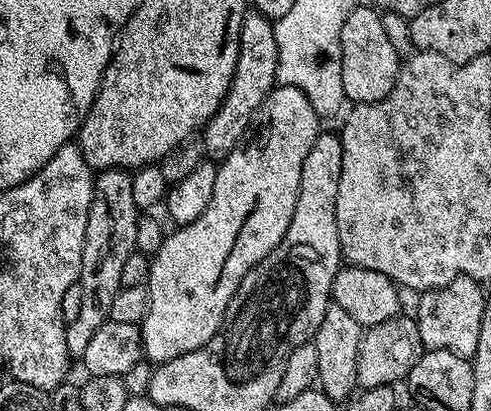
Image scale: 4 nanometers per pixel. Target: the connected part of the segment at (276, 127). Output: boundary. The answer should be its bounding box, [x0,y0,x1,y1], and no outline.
[141,85,321,364]

